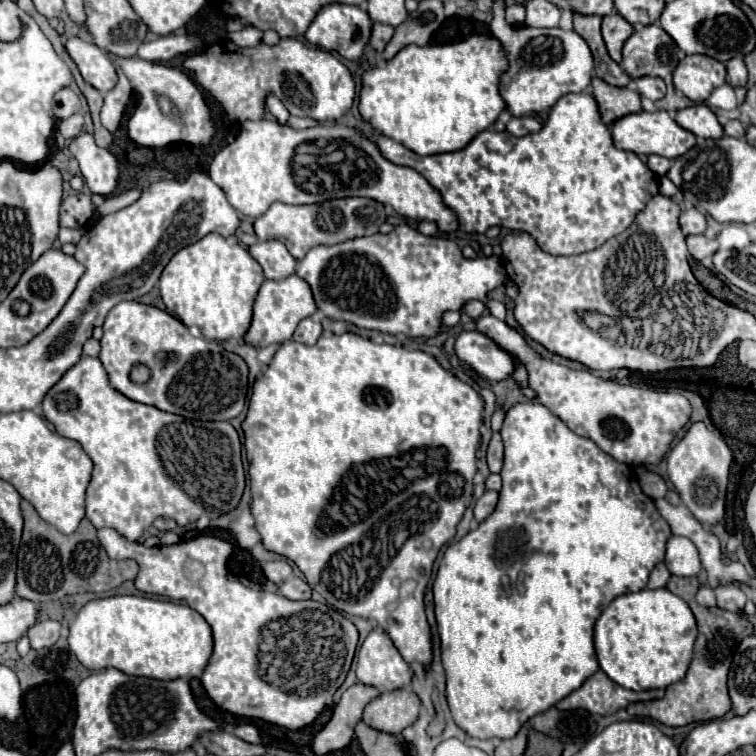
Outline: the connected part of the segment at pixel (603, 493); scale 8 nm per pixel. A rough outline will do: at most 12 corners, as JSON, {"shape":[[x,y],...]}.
{"shape":[[512,406],[494,514],[432,588],[448,706],[514,738],[600,668],[668,522]]}

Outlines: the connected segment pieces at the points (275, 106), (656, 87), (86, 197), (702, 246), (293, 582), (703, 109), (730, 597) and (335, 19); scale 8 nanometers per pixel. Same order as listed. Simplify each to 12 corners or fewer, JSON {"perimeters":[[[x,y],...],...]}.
{"perimeters":[[[274,94],[266,96],[266,110],[280,124],[288,120],[288,110]],[[636,78],[636,90],[644,98],[660,100],[666,94],[662,78]],[[90,194],[62,202],[60,226],[80,228],[92,218]],[[688,236],[688,250],[696,260],[714,256],[716,240]],[[292,576],[280,586],[290,600],[310,600],[312,590]],[[706,104],[678,110],[676,122],[698,138],[718,140],[724,128]],[[734,584],[714,588],[718,608],[742,612],[746,604],[744,592]],[[334,2],[304,32],[310,44],[358,60],[372,20]]]}

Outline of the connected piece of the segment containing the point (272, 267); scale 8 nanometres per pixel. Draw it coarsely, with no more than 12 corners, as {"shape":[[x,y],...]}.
{"shape":[[280,240],[248,246],[266,278],[296,272],[296,258]]}

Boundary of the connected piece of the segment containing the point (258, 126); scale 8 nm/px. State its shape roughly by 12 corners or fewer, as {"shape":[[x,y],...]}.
{"shape":[[246,120],[208,176],[236,210],[362,196],[452,232],[416,170],[334,122]]}

